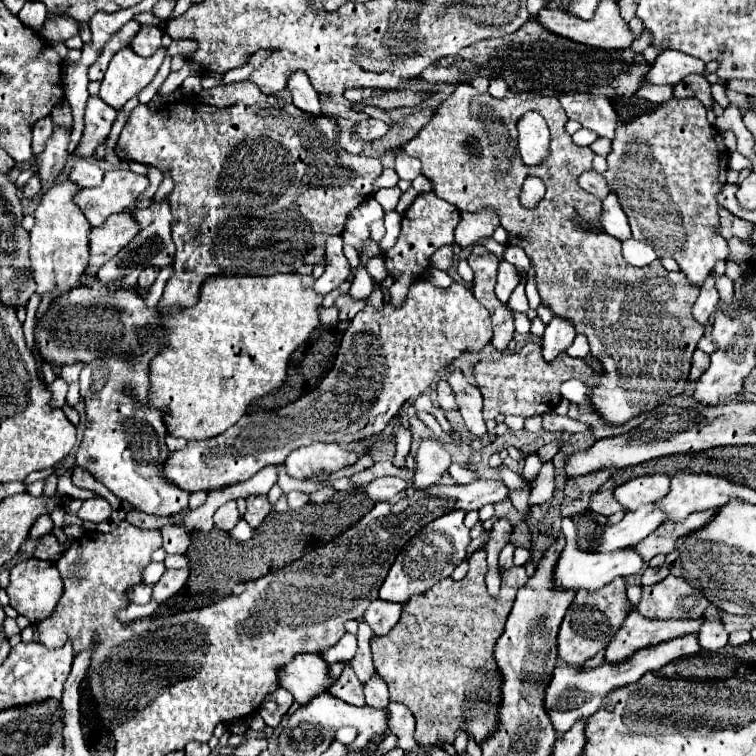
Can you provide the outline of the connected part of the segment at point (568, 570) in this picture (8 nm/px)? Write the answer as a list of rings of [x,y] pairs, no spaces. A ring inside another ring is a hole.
[[[564,517],[561,521],[561,532],[566,536],[566,548],[562,550],[556,566],[554,566],[554,586],[558,590],[588,590],[594,592],[598,588],[608,586],[614,578],[618,576],[632,576],[642,570],[644,562],[642,558],[632,550],[616,550],[616,552],[606,552],[606,554],[596,554],[596,552],[584,552],[576,546],[576,528],[571,517]]]

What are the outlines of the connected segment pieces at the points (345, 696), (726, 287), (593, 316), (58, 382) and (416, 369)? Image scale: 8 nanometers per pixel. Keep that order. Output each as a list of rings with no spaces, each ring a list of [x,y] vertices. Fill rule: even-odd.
[[[346,668],[346,670],[340,674],[338,682],[332,686],[332,692],[330,692],[330,694],[336,696],[336,698],[340,698],[340,700],[346,700],[348,704],[362,706],[362,704],[366,704],[366,702],[364,702],[362,688],[364,688],[364,684],[358,680],[358,676],[354,674],[354,670],[352,670],[352,668]]]
[[[712,272],[712,278],[716,280],[716,288],[718,288],[718,292],[720,292],[722,304],[724,304],[724,306],[732,306],[734,296],[732,296],[732,282],[730,282],[730,278],[728,278],[726,274],[718,276],[718,274],[714,274],[714,272]]]
[[[460,84],[438,106],[432,120],[410,142],[404,144],[404,152],[422,162],[422,174],[432,182],[432,192],[438,198],[454,204],[458,210],[468,212],[476,212],[480,208],[498,210],[500,224],[508,230],[508,244],[522,246],[536,268],[536,282],[542,302],[548,304],[556,316],[564,316],[566,320],[570,318],[576,332],[588,336],[592,356],[602,362],[604,378],[590,392],[594,408],[604,414],[608,422],[622,424],[628,418],[648,412],[664,400],[684,392],[692,352],[696,350],[696,342],[704,336],[704,326],[692,316],[692,304],[700,288],[688,284],[684,272],[668,272],[660,260],[642,268],[628,264],[622,256],[620,242],[612,240],[612,236],[604,232],[580,232],[580,228],[572,228],[572,216],[576,216],[576,212],[580,212],[580,216],[592,216],[592,220],[598,220],[602,202],[578,186],[578,176],[592,168],[594,152],[572,142],[572,136],[564,130],[566,122],[568,118],[564,116],[564,108],[560,108],[556,96],[520,92],[516,88],[504,98],[494,98],[490,94],[476,92],[470,84]],[[526,110],[536,110],[542,114],[550,128],[548,156],[536,166],[526,166],[518,150],[516,122],[522,114],[526,114]],[[470,142],[474,142],[478,148],[470,148]],[[526,176],[540,176],[546,184],[546,194],[534,210],[526,210],[520,204],[520,192]]]
[[[56,378],[48,388],[52,390],[52,404],[54,404],[54,408],[62,408],[62,406],[66,404],[66,390],[68,390],[68,384],[64,384],[62,378]]]
[[[416,280],[400,306],[392,306],[390,302],[384,302],[380,310],[366,306],[352,318],[342,336],[334,366],[314,390],[276,410],[244,414],[232,428],[228,428],[228,432],[222,432],[220,436],[208,440],[190,440],[184,450],[176,450],[168,456],[164,472],[168,472],[168,480],[180,484],[180,488],[188,492],[218,490],[248,480],[268,464],[284,462],[286,456],[298,446],[314,442],[354,442],[378,434],[400,410],[400,406],[406,400],[420,396],[432,384],[432,380],[446,366],[450,366],[452,360],[464,354],[480,352],[490,340],[492,324],[488,310],[482,308],[466,284],[452,282],[450,288],[438,288],[428,280]]]

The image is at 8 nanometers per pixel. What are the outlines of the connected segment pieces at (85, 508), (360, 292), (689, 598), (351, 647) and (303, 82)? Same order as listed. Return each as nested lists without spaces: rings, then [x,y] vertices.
[[[92,498],[92,500],[84,500],[82,508],[78,510],[78,518],[82,522],[88,520],[88,522],[98,524],[98,522],[106,520],[110,516],[110,512],[112,510],[110,510],[110,504],[106,498]]]
[[[360,272],[360,274],[354,278],[354,282],[352,282],[352,296],[362,298],[362,296],[370,294],[370,290],[372,290],[372,280],[370,280],[370,276],[368,276],[366,272]]]
[[[666,576],[658,584],[644,586],[636,612],[648,620],[698,620],[706,606],[704,594],[692,590],[684,578]]]
[[[344,634],[336,646],[330,648],[330,652],[322,652],[322,656],[332,662],[348,662],[354,658],[358,648],[358,638],[354,634]]]
[[[292,72],[288,76],[288,90],[292,94],[294,106],[308,114],[320,114],[320,96],[304,72]]]

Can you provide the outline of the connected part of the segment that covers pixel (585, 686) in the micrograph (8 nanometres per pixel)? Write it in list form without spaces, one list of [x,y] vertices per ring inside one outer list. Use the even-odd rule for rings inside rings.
[[[686,634],[680,638],[672,638],[666,642],[660,642],[652,648],[644,648],[640,652],[636,652],[636,656],[632,656],[632,660],[628,660],[628,664],[620,664],[620,666],[610,666],[610,664],[600,664],[598,668],[584,672],[576,666],[558,666],[554,668],[552,680],[546,688],[546,696],[544,696],[544,708],[548,712],[548,718],[556,730],[556,734],[564,734],[572,728],[572,724],[582,718],[582,716],[592,716],[596,710],[602,708],[602,700],[614,692],[616,688],[624,688],[628,684],[638,682],[646,672],[654,672],[660,670],[662,666],[666,666],[668,662],[682,658],[682,656],[690,656],[694,652],[700,650],[698,644],[698,634]]]

